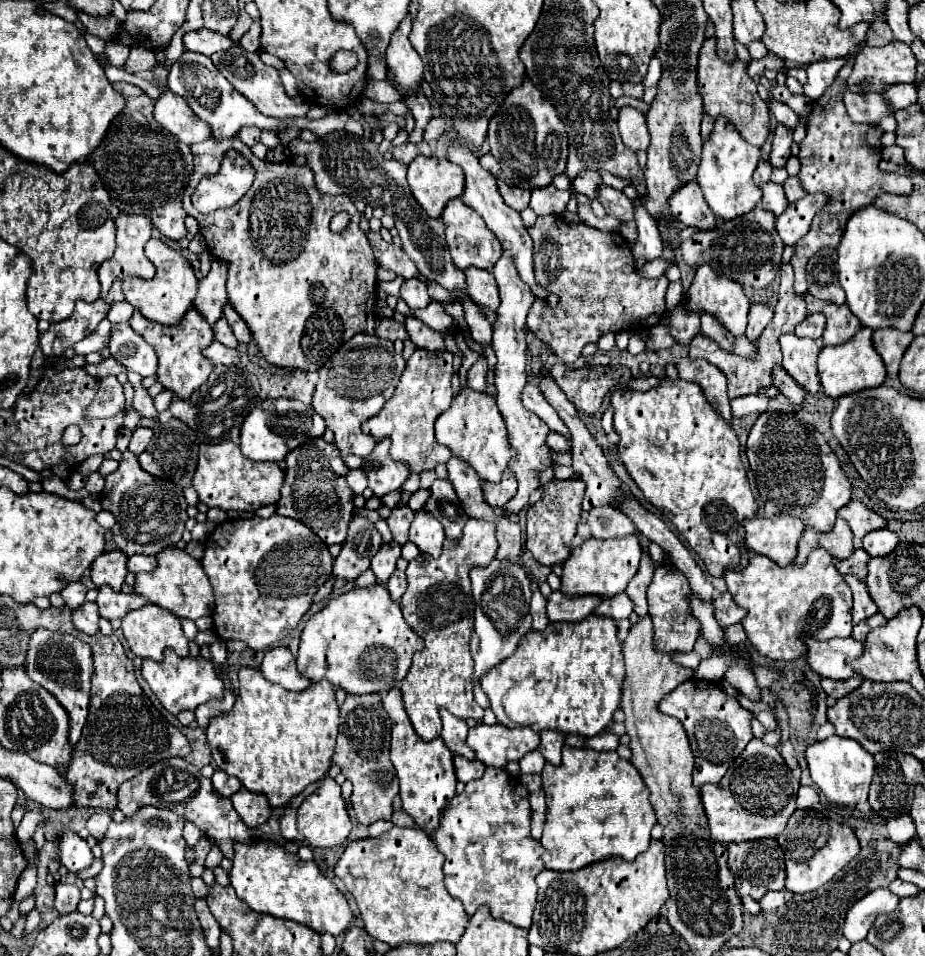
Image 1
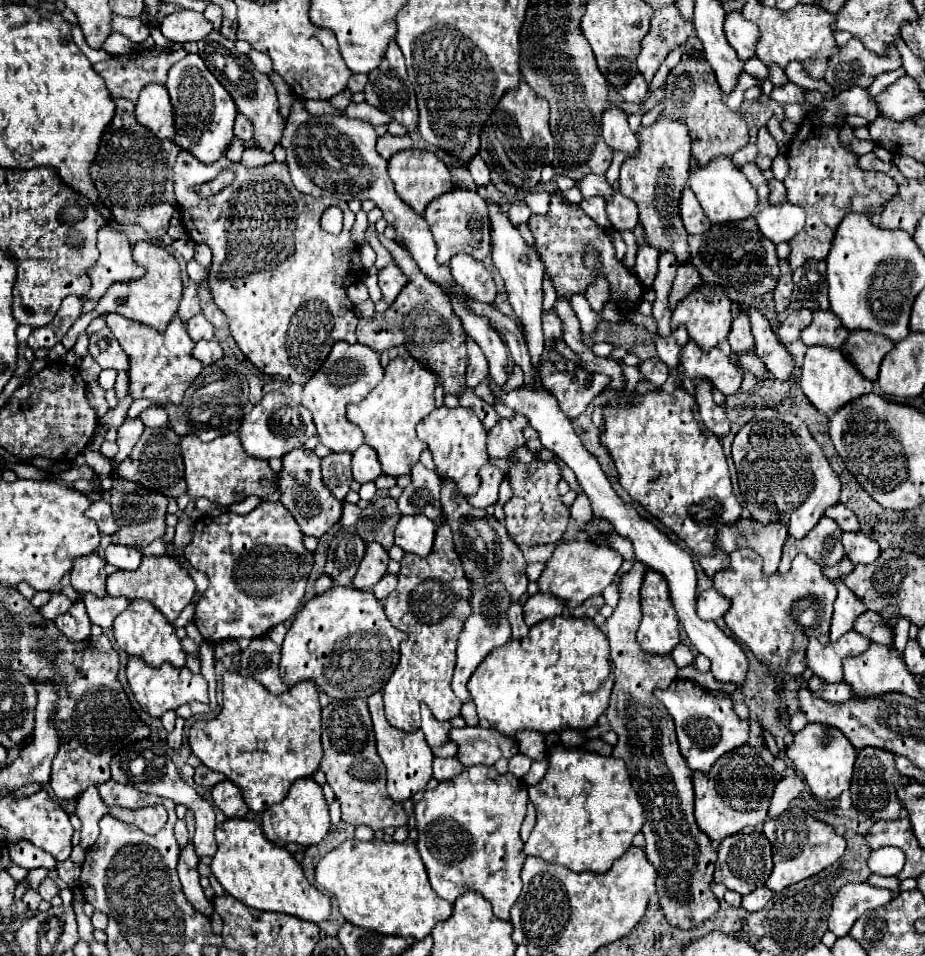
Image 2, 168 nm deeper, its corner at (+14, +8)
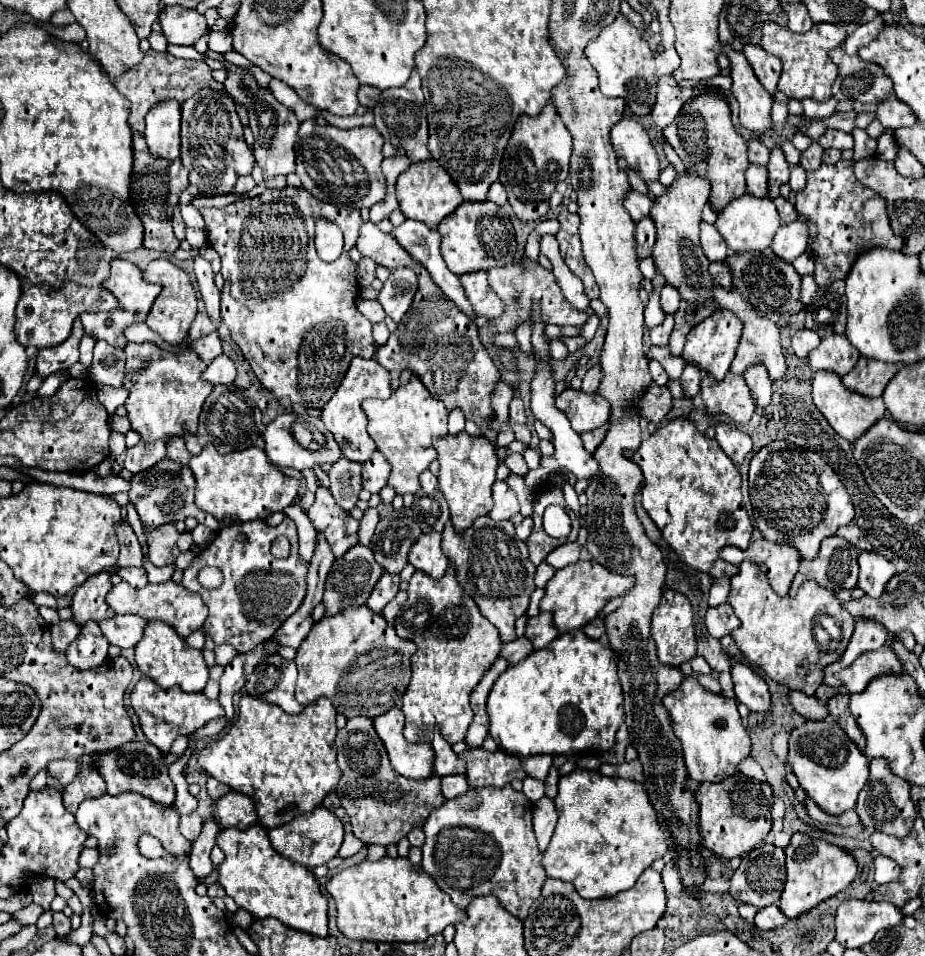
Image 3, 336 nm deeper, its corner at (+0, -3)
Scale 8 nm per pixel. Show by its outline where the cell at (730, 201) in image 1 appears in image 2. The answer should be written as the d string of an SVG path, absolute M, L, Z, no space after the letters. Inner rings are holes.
M716 158L708 166L698 166L694 172L690 172L688 186L696 194L704 214L712 224L742 222L746 218L752 218L760 204L756 190L750 186L744 174L740 174L740 170L732 164L730 158Z

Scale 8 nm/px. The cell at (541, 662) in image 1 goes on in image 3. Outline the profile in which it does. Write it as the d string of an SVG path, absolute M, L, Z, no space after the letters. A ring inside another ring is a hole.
M562 633L544 649L532 651L518 665L510 665L492 685L486 711L490 715L490 735L506 753L528 757L538 753L570 753L584 749L608 751L614 747L616 731L624 723L622 689L616 653L602 641L578 633Z

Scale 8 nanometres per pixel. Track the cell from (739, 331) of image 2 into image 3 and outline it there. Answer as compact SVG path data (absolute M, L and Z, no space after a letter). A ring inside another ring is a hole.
M764 363L750 365L744 371L742 377L748 383L752 395L756 397L756 405L758 407L766 407L770 403L770 395L772 395L772 379L768 377L768 371L766 371Z

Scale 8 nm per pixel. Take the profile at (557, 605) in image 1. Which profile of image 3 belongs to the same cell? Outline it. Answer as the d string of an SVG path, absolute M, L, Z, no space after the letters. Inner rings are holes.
M538 613L536 617L530 617L526 623L526 637L530 637L534 649L542 649L554 637L558 637L552 613Z

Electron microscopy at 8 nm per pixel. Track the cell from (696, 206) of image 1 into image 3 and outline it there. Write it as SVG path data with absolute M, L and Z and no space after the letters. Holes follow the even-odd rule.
M706 221L700 223L700 241L702 241L704 255L708 257L710 263L722 261L728 255L728 245L726 241L722 241L722 235L712 223L706 223Z

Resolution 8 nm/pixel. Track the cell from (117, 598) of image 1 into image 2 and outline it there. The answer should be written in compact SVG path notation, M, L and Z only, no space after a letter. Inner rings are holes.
M86 594L82 600L86 604L90 622L96 624L96 626L100 626L102 630L112 630L114 618L120 612L124 612L126 606L128 606L128 600L126 598L112 598L112 596L96 598L94 594Z

